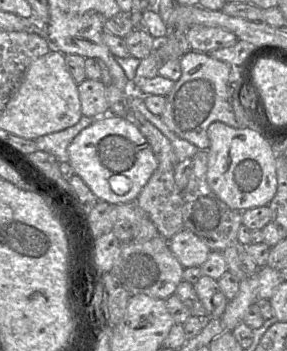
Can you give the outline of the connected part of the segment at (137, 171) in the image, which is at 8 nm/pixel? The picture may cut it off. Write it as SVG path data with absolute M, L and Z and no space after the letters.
M113 114L96 118L68 146L69 163L100 201L118 205L136 201L157 168L157 160L138 128L125 117Z

